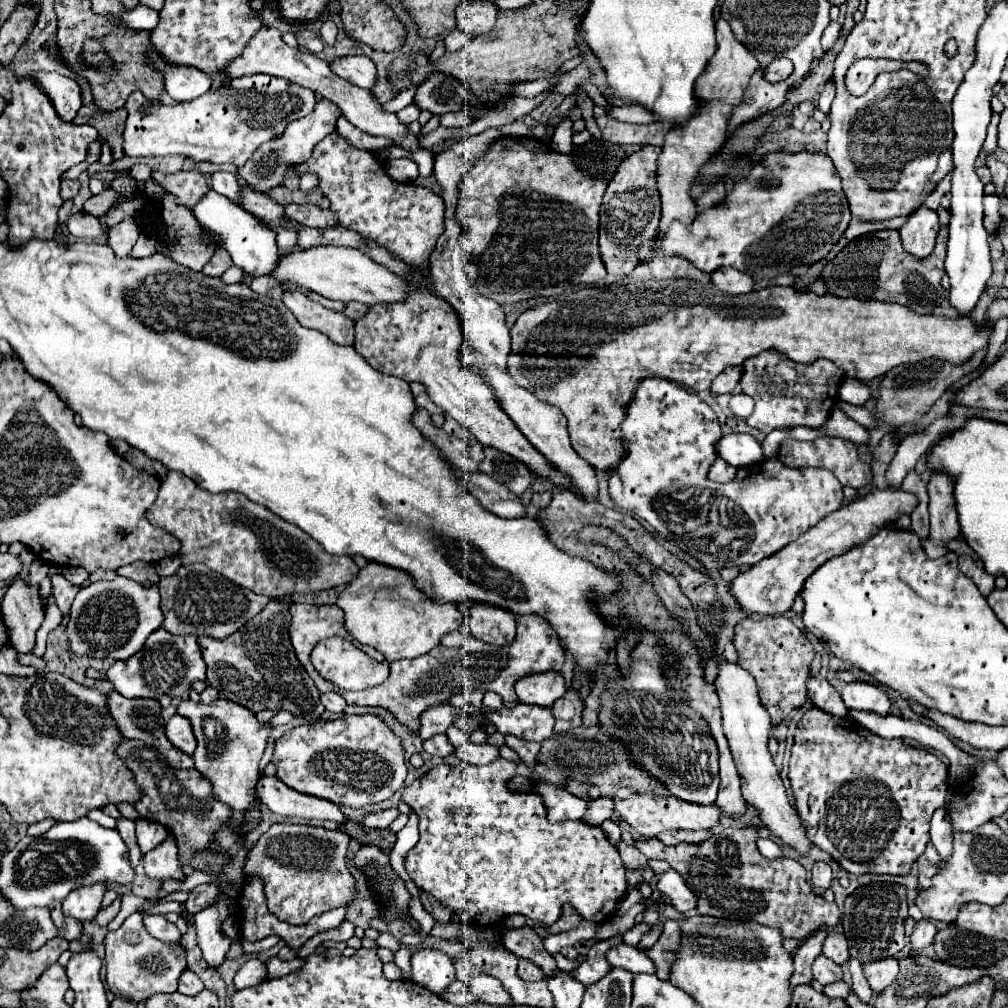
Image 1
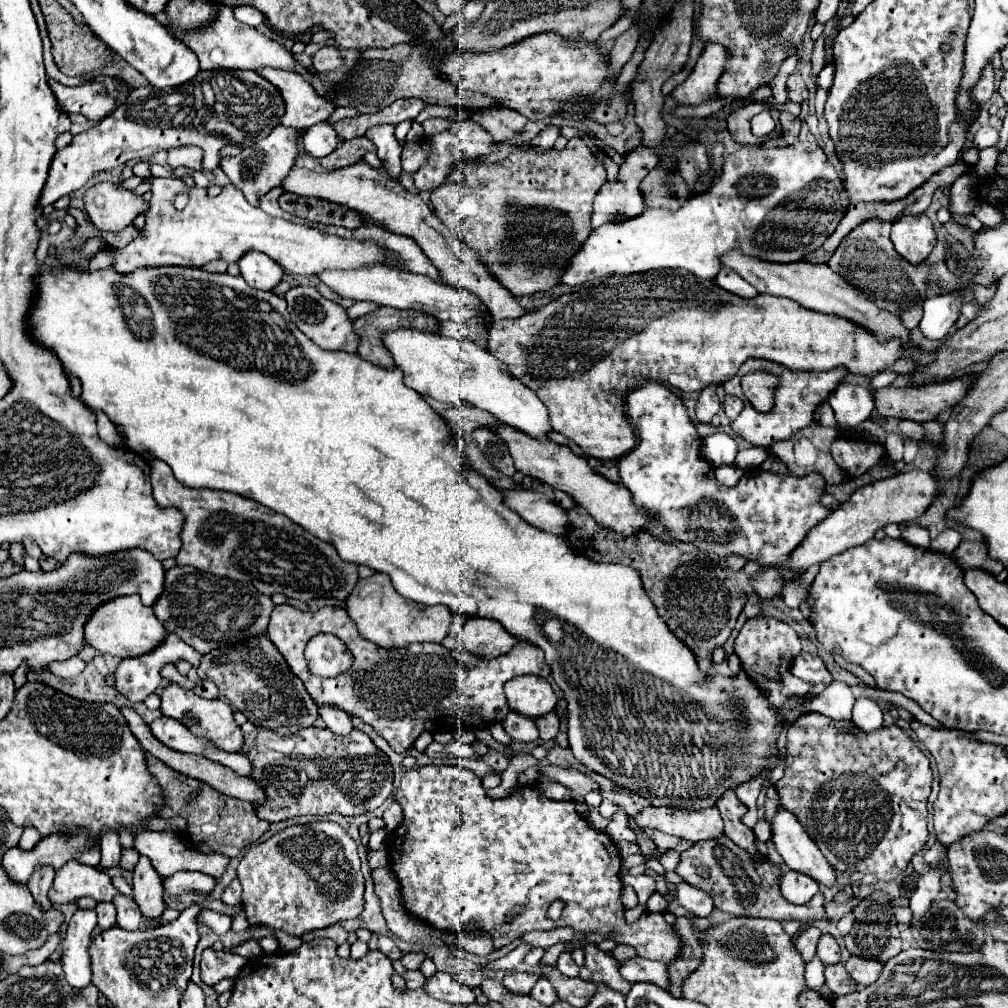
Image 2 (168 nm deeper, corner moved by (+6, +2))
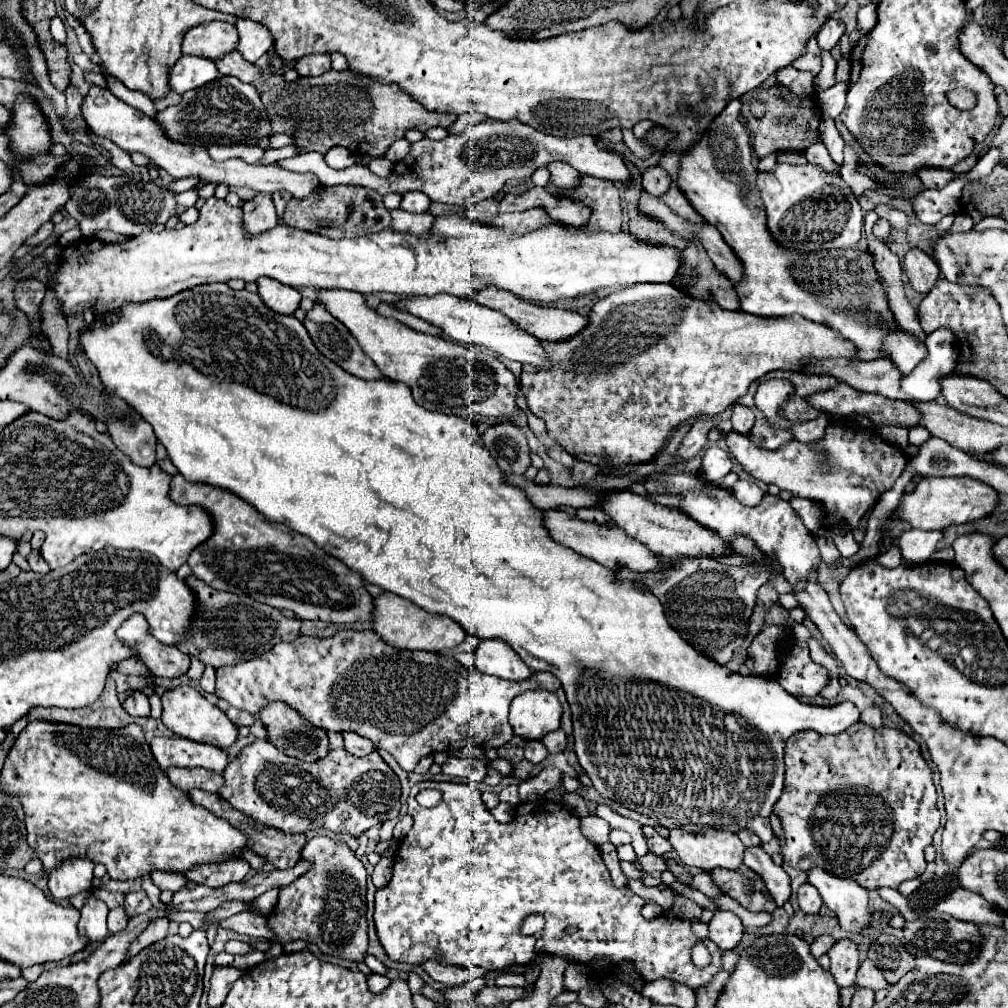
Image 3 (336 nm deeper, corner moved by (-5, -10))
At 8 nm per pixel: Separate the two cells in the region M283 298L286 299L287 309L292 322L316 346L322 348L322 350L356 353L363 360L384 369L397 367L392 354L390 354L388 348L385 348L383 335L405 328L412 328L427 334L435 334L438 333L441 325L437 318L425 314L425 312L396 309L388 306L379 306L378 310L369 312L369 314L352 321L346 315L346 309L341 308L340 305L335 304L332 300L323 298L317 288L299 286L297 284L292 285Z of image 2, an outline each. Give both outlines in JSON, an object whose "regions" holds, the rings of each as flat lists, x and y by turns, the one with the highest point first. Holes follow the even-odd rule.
{"regions":[[[294,284,283,297,292,322,322,350,336,350,355,353,359,345,359,336,353,327,353,321,346,315,346,309,332,300,323,298,317,288]],[[379,306,378,310,369,312,369,314,365,314,365,316,357,318,357,320,353,321,354,330,359,336,359,345,355,353,363,360,366,360,376,366,380,366,380,368,397,368,395,366,395,360,393,360,392,354,390,354,388,348,385,348,383,335,394,330,405,328,412,328,413,330,419,330,426,332,427,334,435,334,438,333,440,325,441,322,437,318,434,318,434,316,430,316,429,314,425,314,425,312]]]}

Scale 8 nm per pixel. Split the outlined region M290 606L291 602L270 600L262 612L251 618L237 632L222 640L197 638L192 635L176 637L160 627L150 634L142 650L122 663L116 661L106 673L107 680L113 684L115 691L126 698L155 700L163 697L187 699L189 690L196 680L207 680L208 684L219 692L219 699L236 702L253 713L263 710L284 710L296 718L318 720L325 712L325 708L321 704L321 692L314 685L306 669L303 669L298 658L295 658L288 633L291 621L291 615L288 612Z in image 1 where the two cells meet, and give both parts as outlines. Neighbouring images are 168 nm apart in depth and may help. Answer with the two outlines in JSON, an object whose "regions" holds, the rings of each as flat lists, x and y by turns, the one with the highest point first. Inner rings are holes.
{"regions":[[[270,600,262,612,228,638,201,637,197,642,207,666,208,684,219,692,219,699,236,702,253,713,284,710,296,718,318,720,325,708,321,704,321,692,295,658,288,633,290,606,291,602]],[[160,627,150,634,142,650,122,663,116,661,106,674,115,691,126,698,159,700,163,697,187,699,189,690,196,680,207,680,206,671,207,666,197,637,176,637]]]}

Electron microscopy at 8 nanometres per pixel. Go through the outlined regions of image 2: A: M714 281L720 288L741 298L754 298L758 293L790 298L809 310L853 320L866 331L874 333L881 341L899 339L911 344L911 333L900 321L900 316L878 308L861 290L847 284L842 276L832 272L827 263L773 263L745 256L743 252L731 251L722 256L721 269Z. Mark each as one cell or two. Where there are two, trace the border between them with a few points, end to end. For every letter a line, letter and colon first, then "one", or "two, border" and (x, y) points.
A: two, border (721, 267), (729, 267), (737, 272), (758, 292)

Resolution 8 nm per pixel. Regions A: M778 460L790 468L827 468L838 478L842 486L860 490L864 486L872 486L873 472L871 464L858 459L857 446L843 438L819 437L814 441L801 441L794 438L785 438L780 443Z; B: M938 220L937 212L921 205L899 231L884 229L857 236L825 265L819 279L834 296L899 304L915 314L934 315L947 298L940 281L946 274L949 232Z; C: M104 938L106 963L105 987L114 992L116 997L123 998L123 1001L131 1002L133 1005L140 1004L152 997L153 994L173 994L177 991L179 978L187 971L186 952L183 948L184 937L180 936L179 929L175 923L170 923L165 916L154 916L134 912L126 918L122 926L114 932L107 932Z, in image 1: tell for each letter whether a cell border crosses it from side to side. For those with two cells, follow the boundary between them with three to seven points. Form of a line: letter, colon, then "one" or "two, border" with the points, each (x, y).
A: one
B: two, border (941, 225), (937, 231), (935, 246), (923, 258), (916, 257), (903, 248), (899, 231)
C: two, border (143, 914), (143, 926), (150, 934), (166, 941), (175, 941), (180, 938)

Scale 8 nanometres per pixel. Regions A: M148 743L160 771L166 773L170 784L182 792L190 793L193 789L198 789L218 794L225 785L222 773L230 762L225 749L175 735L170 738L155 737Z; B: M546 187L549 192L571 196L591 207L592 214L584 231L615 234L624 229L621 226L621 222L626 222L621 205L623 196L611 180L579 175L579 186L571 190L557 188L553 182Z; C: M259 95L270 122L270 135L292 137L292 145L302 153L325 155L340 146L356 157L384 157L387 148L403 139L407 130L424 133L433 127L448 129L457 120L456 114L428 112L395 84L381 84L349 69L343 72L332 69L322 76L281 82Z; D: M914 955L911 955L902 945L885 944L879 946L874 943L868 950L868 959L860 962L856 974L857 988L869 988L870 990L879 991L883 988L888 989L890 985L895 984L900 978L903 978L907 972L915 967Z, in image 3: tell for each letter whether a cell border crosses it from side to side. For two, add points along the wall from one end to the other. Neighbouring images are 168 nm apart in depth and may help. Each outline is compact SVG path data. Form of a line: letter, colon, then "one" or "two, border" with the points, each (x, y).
A: two, border (166, 772), (174, 766), (202, 766), (221, 774)
B: one
C: one
D: two, border (868, 959), (871, 960), (890, 984)

